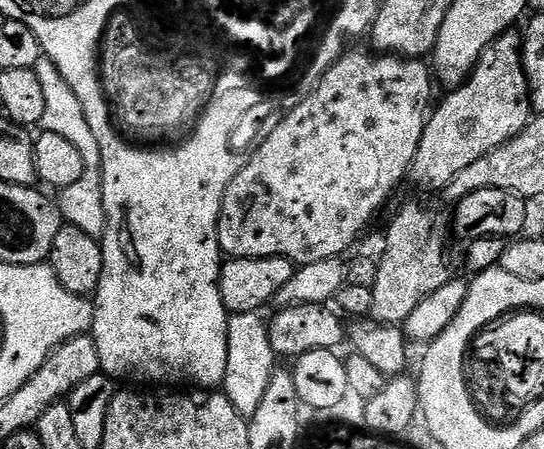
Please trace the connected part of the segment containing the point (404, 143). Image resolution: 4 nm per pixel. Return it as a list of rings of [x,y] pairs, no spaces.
[[[346,51],[343,53],[342,57],[339,58],[337,62],[327,71],[326,74],[320,79],[318,85],[312,92],[307,95],[302,100],[297,102],[294,110],[263,139],[262,142],[257,145],[256,148],[245,158],[244,164],[239,168],[237,175],[232,179],[232,183],[228,183],[228,187],[224,191],[224,199],[222,200],[222,206],[220,207],[220,215],[218,216],[218,247],[219,250],[227,258],[233,259],[239,257],[240,259],[268,259],[269,257],[283,257],[284,260],[294,262],[295,266],[301,267],[307,265],[308,263],[320,263],[324,259],[338,259],[343,255],[341,253],[346,253],[354,245],[354,240],[365,231],[370,225],[370,220],[377,215],[382,209],[382,204],[389,199],[394,193],[394,188],[407,178],[408,172],[410,170],[410,164],[414,161],[414,155],[418,150],[418,144],[420,143],[420,135],[422,134],[422,127],[426,124],[428,120],[428,108],[426,109],[426,100],[430,97],[430,81],[432,82],[432,73],[429,68],[426,69],[422,66],[423,62],[418,59],[399,59],[393,55],[373,55],[374,57],[369,57],[366,53],[351,53],[351,51]]]

